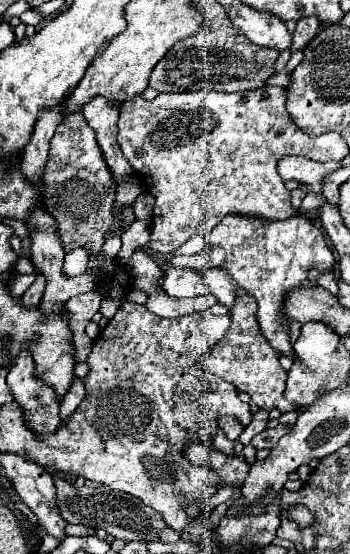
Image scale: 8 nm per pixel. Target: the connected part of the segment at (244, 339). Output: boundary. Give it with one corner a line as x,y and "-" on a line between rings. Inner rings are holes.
240,289
236,295
238,295
238,299
230,311
232,327
230,327
228,335
224,339
220,339
220,343
216,343
212,353
208,357
200,359
200,363
204,365
204,369
208,373
218,375
218,377
234,383
238,391
246,391
260,409
266,409
266,411
270,411
270,409
280,409
280,411
296,409
296,407
292,407
292,403
288,403
284,399
286,371
278,363
278,351
272,349
270,343
266,341
266,337
260,333
260,327
256,321
256,301
252,299
252,295
246,295

